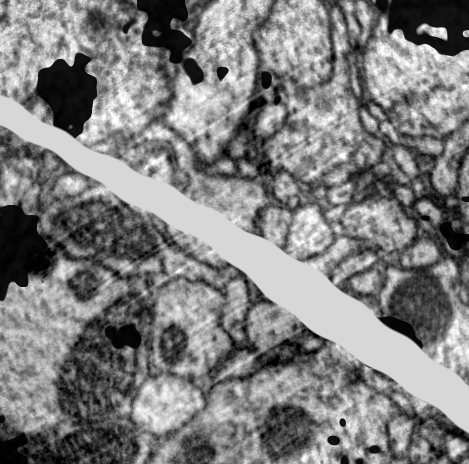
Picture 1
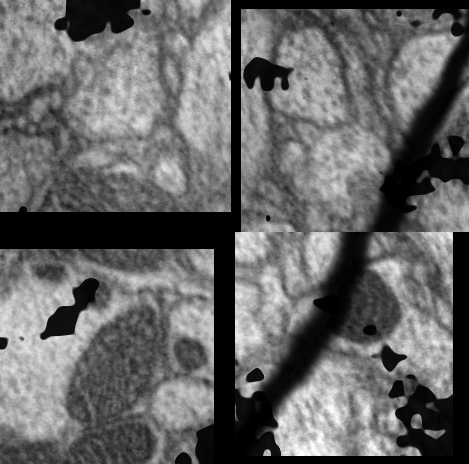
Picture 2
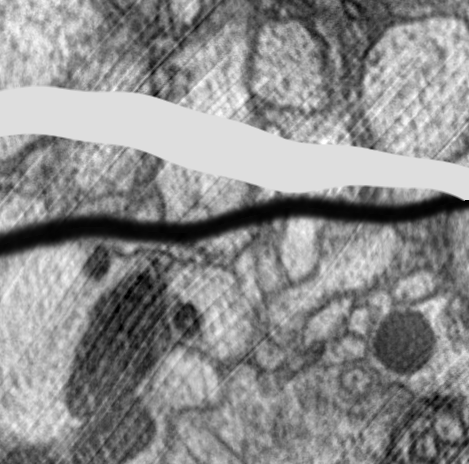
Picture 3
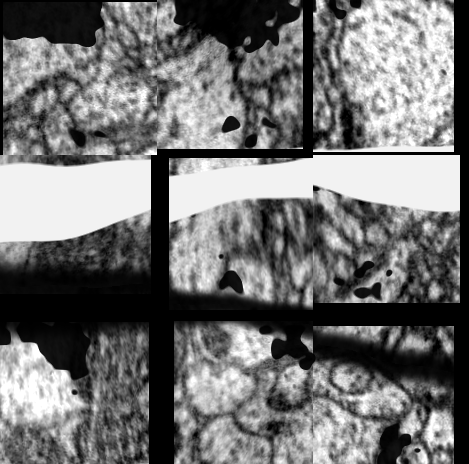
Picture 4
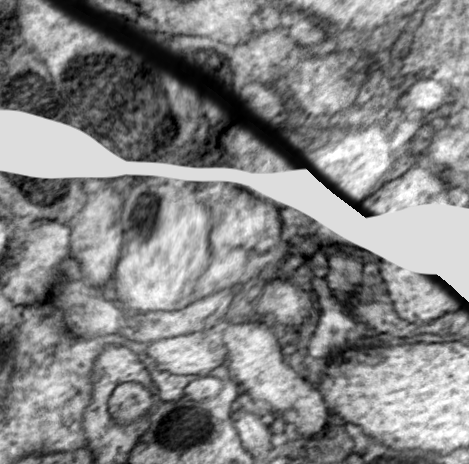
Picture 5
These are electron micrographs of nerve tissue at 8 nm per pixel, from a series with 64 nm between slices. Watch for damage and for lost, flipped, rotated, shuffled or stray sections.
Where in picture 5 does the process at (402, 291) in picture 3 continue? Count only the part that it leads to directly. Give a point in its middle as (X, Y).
(255, 437)

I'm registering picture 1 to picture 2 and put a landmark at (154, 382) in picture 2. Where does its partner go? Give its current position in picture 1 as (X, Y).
(141, 380)

